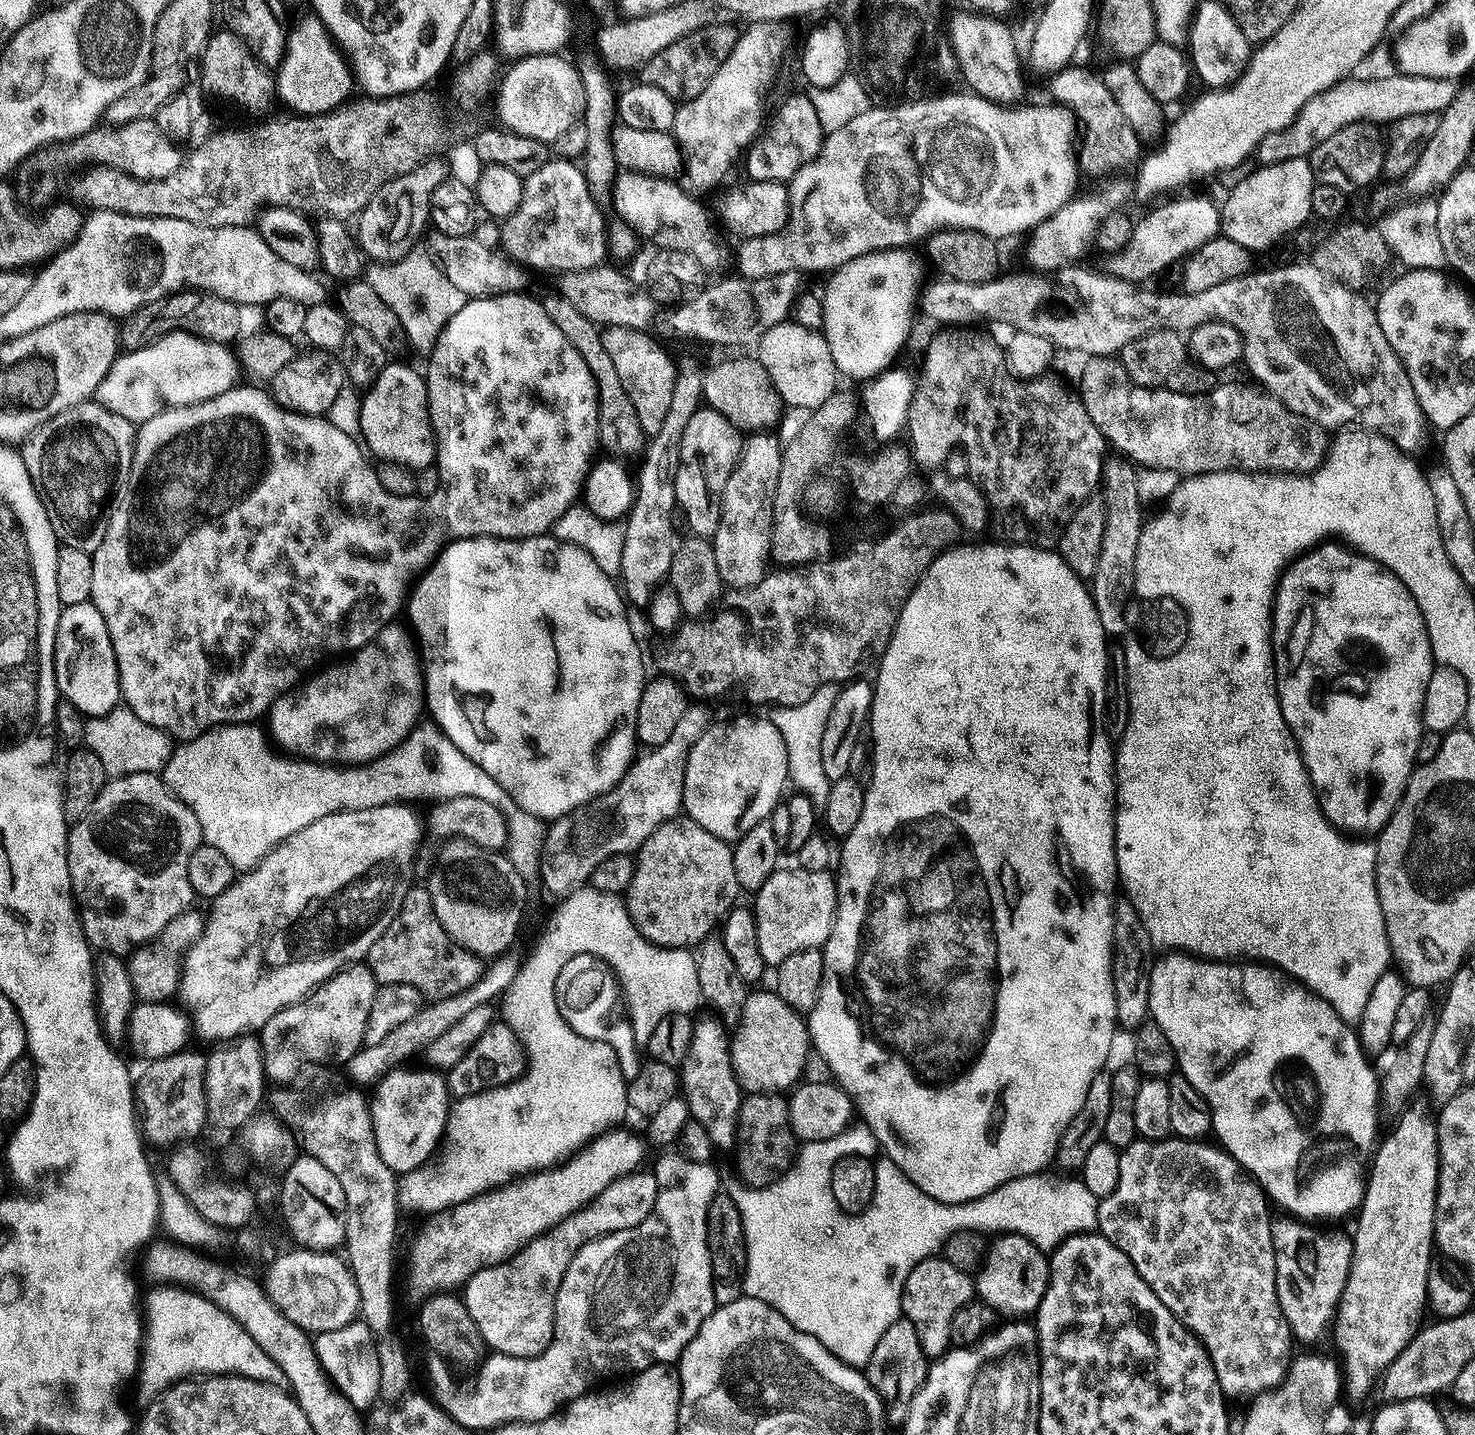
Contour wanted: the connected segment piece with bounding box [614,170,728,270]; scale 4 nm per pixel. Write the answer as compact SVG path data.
M623 171L614 181L614 201L625 223L644 236L657 249L682 250L694 254L705 270L720 268L728 260L728 248L720 237L721 229L712 225L708 212L692 196L676 185L677 181L662 176L644 176Z

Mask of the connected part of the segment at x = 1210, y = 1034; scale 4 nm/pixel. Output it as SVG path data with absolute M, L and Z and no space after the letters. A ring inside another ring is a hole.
M1172 950L1160 961L1157 959L1150 968L1150 1018L1162 1028L1167 1041L1176 1055L1176 1065L1179 1075L1184 1076L1208 1099L1212 1108L1212 1132L1215 1139L1223 1146L1229 1156L1243 1166L1245 1172L1264 1190L1273 1205L1281 1204L1284 1212L1299 1218L1304 1222L1319 1221L1319 1216L1344 1216L1347 1212L1355 1213L1364 1202L1366 1187L1362 1177L1366 1165L1374 1152L1376 1140L1376 1112L1378 1113L1378 1072L1368 1065L1369 1057L1360 1047L1360 1037L1354 1031L1353 1025L1346 1023L1329 1004L1299 980L1295 980L1286 972L1267 962L1225 962L1209 960L1196 954L1185 954L1180 950ZM1316 1136L1336 1136L1328 1140L1317 1152L1312 1152L1312 1143ZM1336 1160L1336 1188L1304 1188L1308 1184L1308 1172L1319 1164L1332 1164Z

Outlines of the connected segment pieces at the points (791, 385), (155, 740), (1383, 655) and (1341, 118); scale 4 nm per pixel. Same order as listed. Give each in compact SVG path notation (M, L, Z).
M795 322L775 324L762 334L758 351L760 365L770 374L770 382L787 407L815 410L837 391L838 373L823 331Z
M117 706L105 716L85 719L83 743L102 761L104 775L108 778L129 776L139 772L159 773L172 757L174 741L168 733L142 722L127 706Z
M1351 554L1345 560L1328 560L1324 564L1324 572L1320 564L1312 560L1297 570L1296 576L1308 584L1276 585L1276 598L1272 610L1272 662L1276 665L1276 693L1280 699L1282 718L1300 747L1300 756L1308 771L1312 788L1316 791L1316 799L1320 801L1320 809L1333 828L1344 834L1355 834L1364 838L1372 832L1379 834L1388 825L1388 819L1400 804L1404 796L1404 788L1412 776L1412 769L1417 763L1416 751L1420 748L1420 737L1425 731L1421 720L1423 714L1423 695L1434 667L1430 638L1426 634L1426 622L1422 618L1422 610L1418 610L1418 602L1406 592L1395 576L1387 568L1381 568L1376 560L1363 554Z
M1376 76L1373 80L1356 80L1357 78L1345 78L1333 84L1331 88L1317 90L1313 96L1309 96L1305 104L1301 104L1293 115L1290 126L1277 128L1276 131L1260 137L1259 144L1255 145L1255 153L1260 154L1261 165L1286 162L1287 159L1302 159L1311 157L1312 151L1326 138L1331 138L1335 132L1342 130L1351 124L1371 122L1377 126L1391 125L1398 118L1406 118L1410 114L1430 114L1431 112L1443 112L1446 106L1454 98L1458 87L1457 81L1443 80L1442 78L1422 78L1421 76Z

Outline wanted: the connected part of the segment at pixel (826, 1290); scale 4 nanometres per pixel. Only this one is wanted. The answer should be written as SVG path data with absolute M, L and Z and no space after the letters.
M807 1141L797 1151L796 1159L793 1160L791 1168L779 1180L776 1180L766 1188L749 1188L743 1183L736 1182L736 1185L729 1190L728 1196L736 1203L736 1208L740 1211L740 1224L744 1227L742 1240L748 1243L746 1263L742 1273L743 1295L760 1299L767 1306L774 1306L774 1310L778 1310L778 1314L782 1314L782 1318L786 1318L786 1322L790 1322L794 1327L800 1328L802 1334L810 1334L810 1338L818 1338L818 1342L822 1342L822 1346L826 1346L826 1350L830 1350L830 1354L834 1354L841 1362L846 1364L853 1366L867 1365L868 1359L874 1354L874 1346L878 1346L878 1338L882 1338L882 1334L886 1334L886 1330L890 1330L890 1326L895 1320L901 1319L904 1287L906 1286L906 1278L910 1278L910 1270L914 1270L914 1266L918 1266L918 1262L935 1257L957 1232L978 1232L983 1234L1013 1232L1014 1235L1021 1236L1024 1240L1029 1240L1036 1248L1055 1250L1069 1236L1088 1234L1097 1227L1096 1205L1098 1198L1094 1194L1090 1194L1090 1190L1086 1190L1083 1180L1079 1178L1051 1180L1048 1174L1020 1176L1016 1180L1007 1180L1006 1183L998 1185L997 1188L990 1190L985 1196L980 1196L976 1200L961 1200L958 1204L949 1204L947 1200L938 1200L935 1196L926 1194L893 1160L887 1158L880 1158L880 1160L877 1159L875 1161L876 1189L872 1195L871 1205L859 1214L849 1214L841 1210L832 1193L832 1169L838 1156L837 1153L828 1152L828 1148L830 1148L829 1141Z

